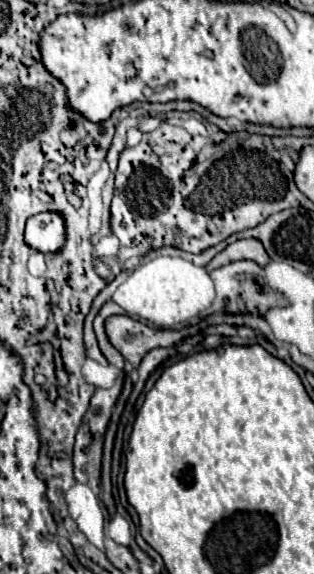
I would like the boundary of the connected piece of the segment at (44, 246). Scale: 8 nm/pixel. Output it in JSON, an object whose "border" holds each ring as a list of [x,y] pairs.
{"border":[[[39,213],[27,221],[25,243],[41,253],[57,251],[65,243],[65,221],[57,213]]]}

